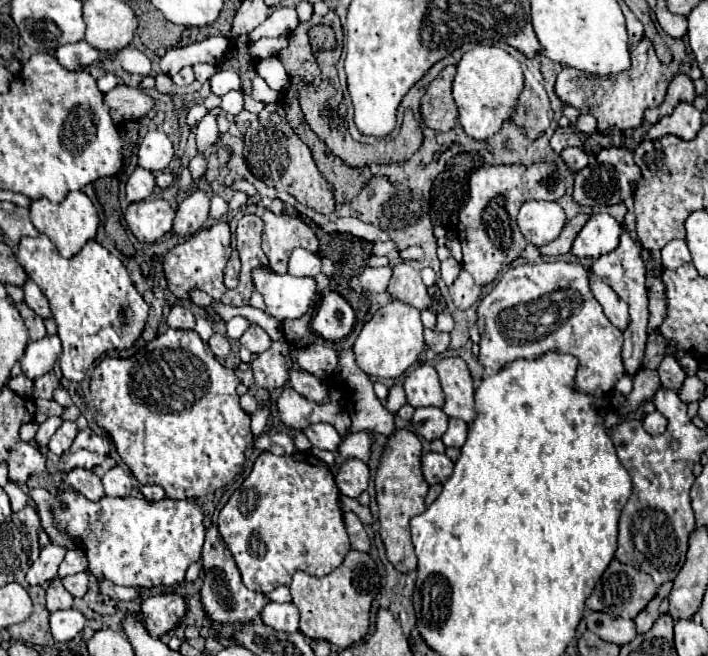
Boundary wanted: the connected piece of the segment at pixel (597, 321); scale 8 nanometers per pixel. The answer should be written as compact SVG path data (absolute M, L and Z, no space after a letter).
M551 261L511 267L495 283L477 307L481 335L479 362L487 371L499 371L517 357L533 359L545 351L571 353L579 359L575 377L577 389L603 397L613 391L617 379L625 375L621 331L605 319L597 299L589 291L589 271L579 263Z

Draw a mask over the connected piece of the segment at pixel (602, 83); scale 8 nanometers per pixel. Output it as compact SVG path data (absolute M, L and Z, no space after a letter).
M661 31L665 43L669 45L671 51L671 63L663 65L657 55L653 53L651 47L647 49L633 49L631 51L631 67L623 73L617 75L609 75L609 77L597 77L573 67L565 67L559 75L557 75L557 83L555 83L555 93L559 95L559 99L565 105L573 105L579 111L591 109L593 115L597 117L597 127L599 131L605 129L629 129L629 127L639 127L643 121L643 113L647 107L657 107L661 105L661 101L665 99L665 91L669 81L673 79L673 75L677 73L679 65L685 59L685 45L681 39L673 39L669 35L665 35Z

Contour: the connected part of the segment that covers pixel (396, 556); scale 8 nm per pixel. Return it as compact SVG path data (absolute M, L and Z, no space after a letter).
M407 429L395 431L389 437L385 447L385 455L377 469L375 479L377 489L377 503L379 503L379 523L381 523L381 539L387 551L387 559L399 573L409 573L417 569L417 557L411 543L409 533L409 519L425 511L425 497L427 497L427 481L421 475L421 441Z

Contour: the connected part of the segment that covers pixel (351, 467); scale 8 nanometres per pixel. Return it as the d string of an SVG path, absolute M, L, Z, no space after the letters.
M345 459L335 475L337 487L343 495L357 499L369 483L369 467L361 459Z

